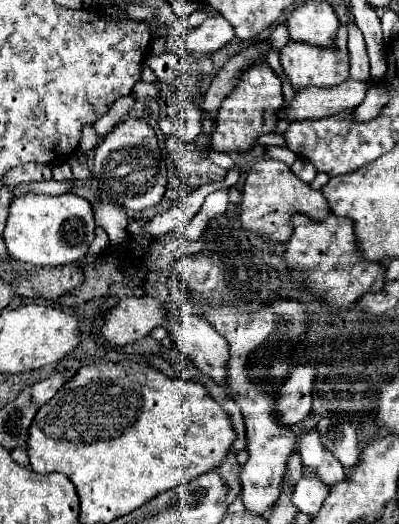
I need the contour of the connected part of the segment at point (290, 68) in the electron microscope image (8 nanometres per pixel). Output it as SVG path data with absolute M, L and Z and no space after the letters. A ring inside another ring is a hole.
M338 29L338 35L330 47L318 47L312 43L300 43L300 41L288 41L280 49L280 63L288 79L292 81L292 87L298 89L302 85L316 85L316 87L332 87L348 79L348 49L346 49L348 33L346 29Z

